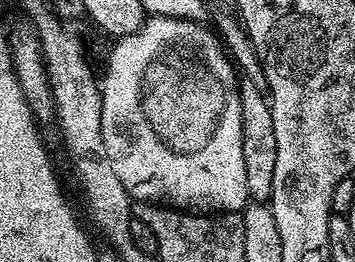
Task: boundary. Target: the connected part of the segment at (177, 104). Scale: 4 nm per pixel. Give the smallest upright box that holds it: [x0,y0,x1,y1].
[101,16,249,214]

